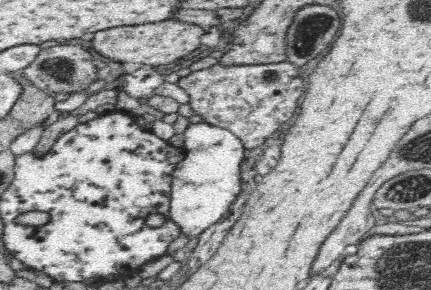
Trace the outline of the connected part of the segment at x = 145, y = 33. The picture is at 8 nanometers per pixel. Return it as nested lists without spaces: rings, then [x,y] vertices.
[[[166,20],[166,22],[144,24],[144,26],[110,28],[110,30],[102,30],[102,32],[96,32],[95,34],[96,36],[91,40],[91,46],[102,56],[122,64],[136,62],[136,64],[155,67],[170,64],[200,48],[200,38],[204,36],[205,31],[196,24]]]

